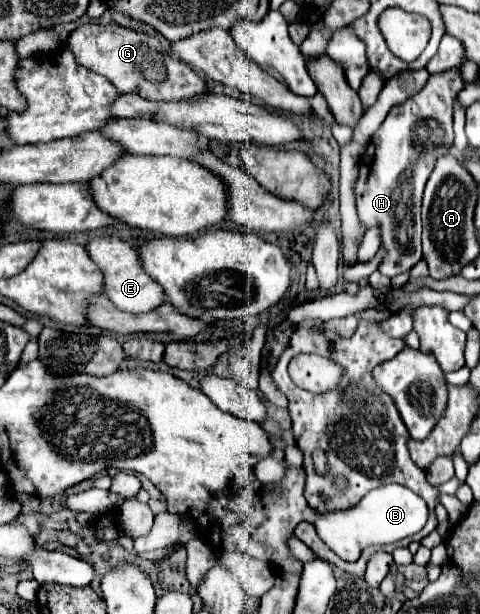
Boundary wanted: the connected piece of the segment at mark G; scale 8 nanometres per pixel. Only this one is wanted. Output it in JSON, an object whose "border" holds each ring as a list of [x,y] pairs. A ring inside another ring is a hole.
{"border":[[[82,24],[76,28],[68,46],[76,56],[76,62],[86,66],[92,72],[106,76],[122,94],[140,94],[148,100],[160,102],[180,102],[192,100],[196,96],[204,96],[206,82],[194,72],[188,64],[176,62],[162,46],[162,42],[144,32],[132,32],[128,28],[116,24]]]}

